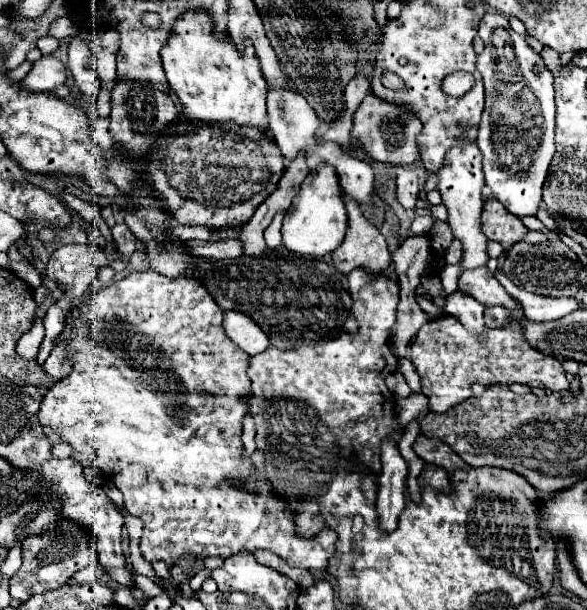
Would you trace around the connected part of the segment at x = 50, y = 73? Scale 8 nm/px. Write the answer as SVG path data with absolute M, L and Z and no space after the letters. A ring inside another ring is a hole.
M53 54L41 56L21 84L31 92L53 92L55 88L67 84L67 72Z

